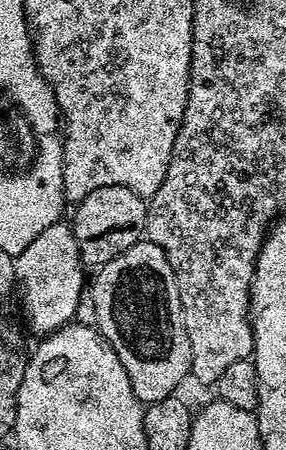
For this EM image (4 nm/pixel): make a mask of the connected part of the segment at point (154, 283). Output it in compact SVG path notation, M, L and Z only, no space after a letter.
M142 240L127 252L115 256L107 264L103 264L91 278L91 293L95 304L96 329L111 344L111 348L119 356L127 376L131 380L131 388L142 404L158 402L164 398L172 398L178 393L177 385L191 374L193 353L187 340L187 328L181 311L179 288L175 284L175 271L167 260L163 248L159 244Z

